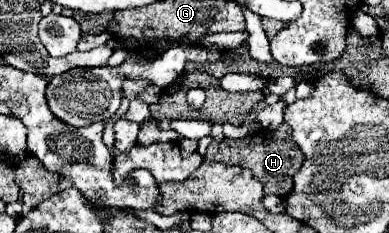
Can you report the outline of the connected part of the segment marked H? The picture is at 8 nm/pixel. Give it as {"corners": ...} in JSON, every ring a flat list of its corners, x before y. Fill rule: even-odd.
{"corners":[[282,123,278,129,258,129,256,133,242,137,242,139,226,139,222,143,211,143,206,149,208,161,220,161,226,165,240,165,252,169,254,177,264,185,266,195,278,195,288,197,292,191,292,177,300,169,304,161,304,153,296,145,296,141,290,135,290,127]]}

